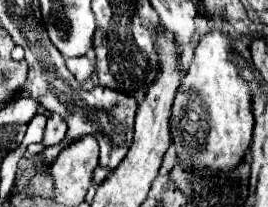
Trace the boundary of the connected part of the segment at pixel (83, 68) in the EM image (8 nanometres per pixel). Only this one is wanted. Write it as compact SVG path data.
M86 56L66 60L66 64L68 64L68 70L76 76L78 82L86 82L94 74L94 66L92 66L92 62Z

